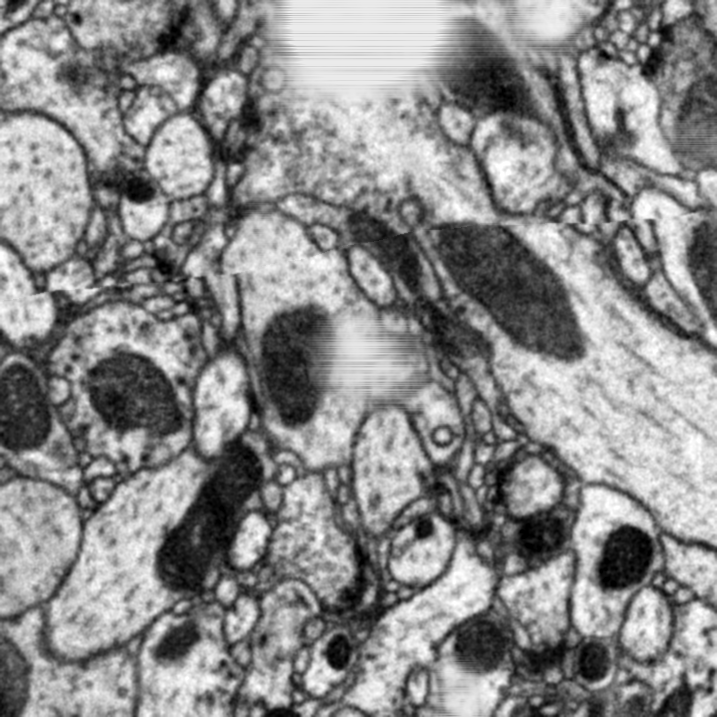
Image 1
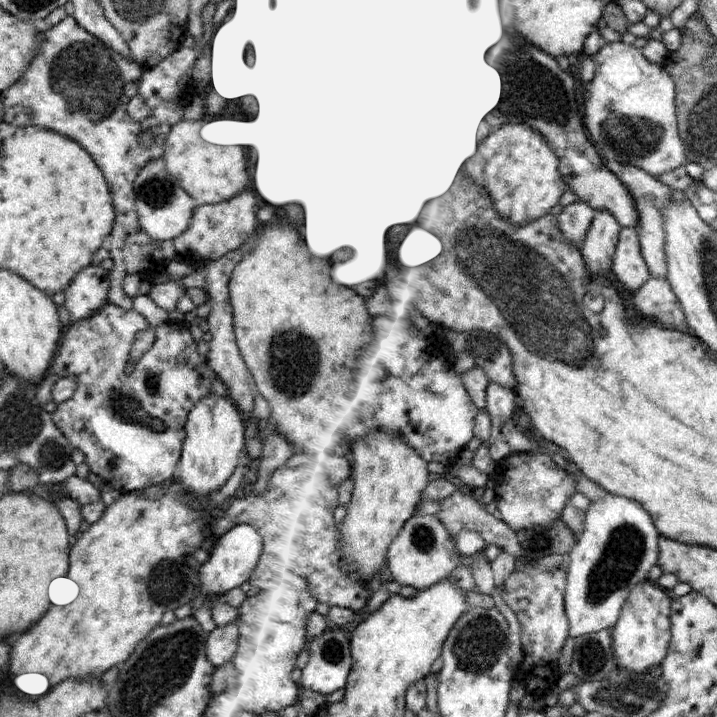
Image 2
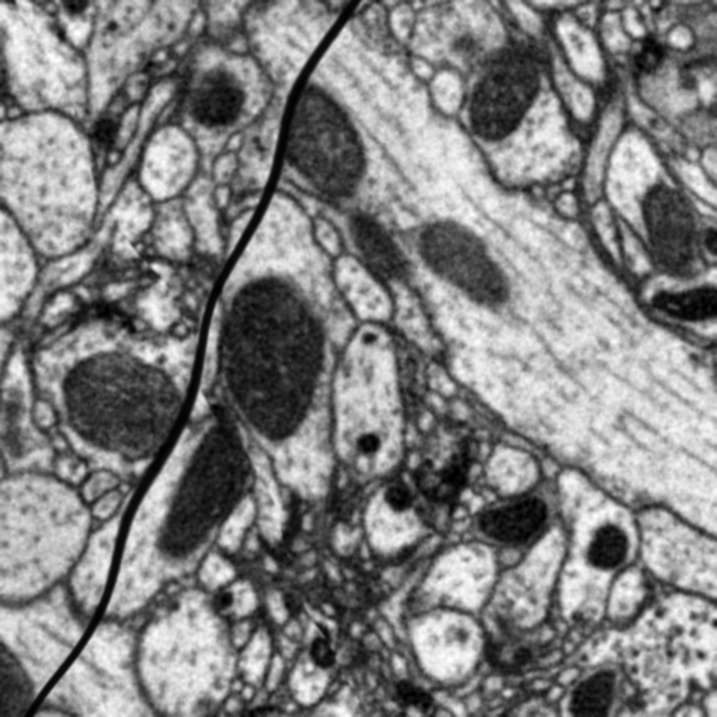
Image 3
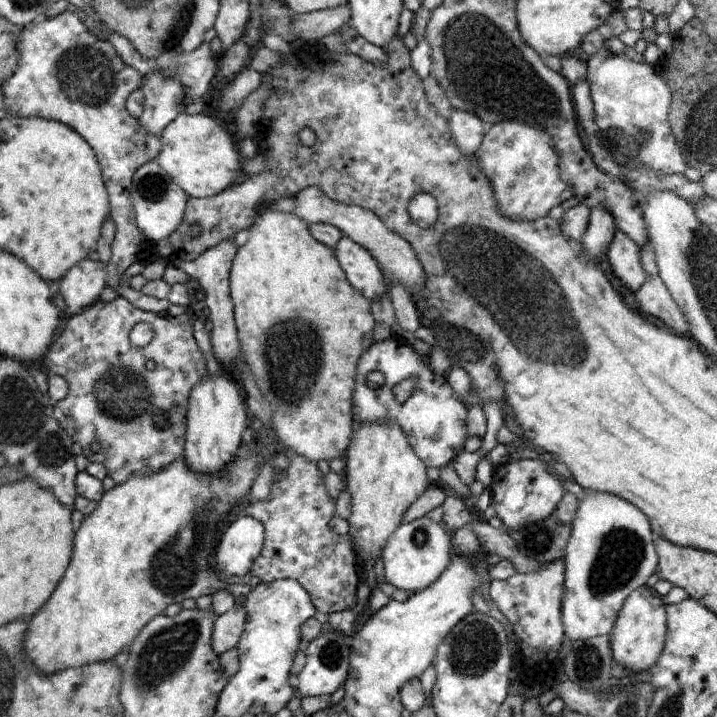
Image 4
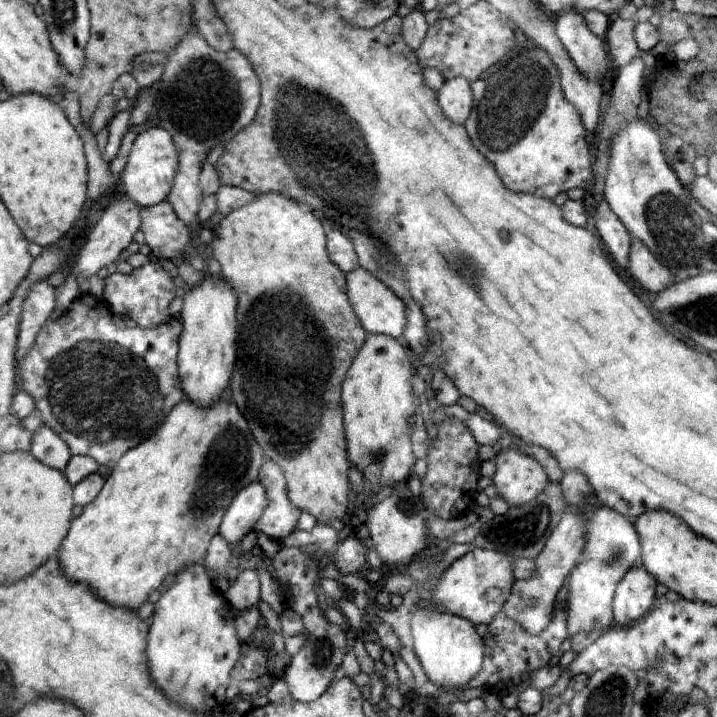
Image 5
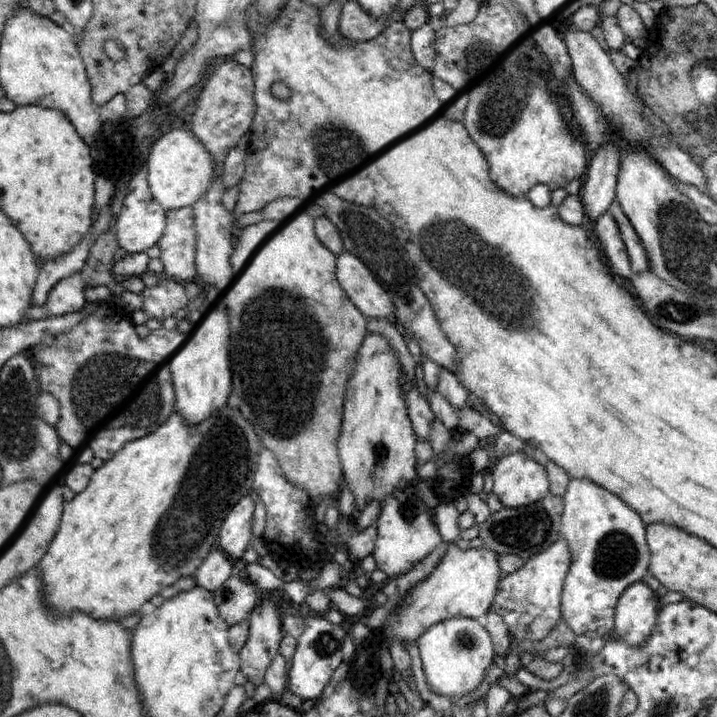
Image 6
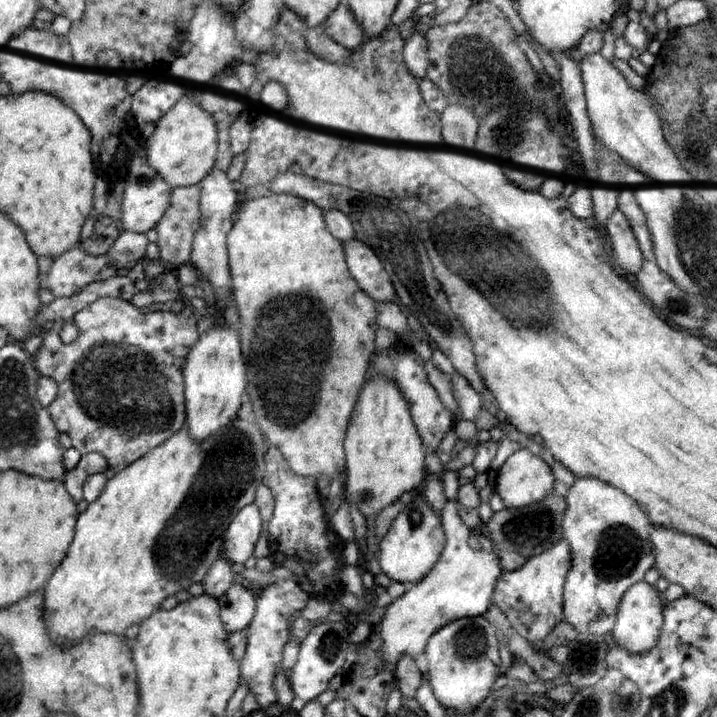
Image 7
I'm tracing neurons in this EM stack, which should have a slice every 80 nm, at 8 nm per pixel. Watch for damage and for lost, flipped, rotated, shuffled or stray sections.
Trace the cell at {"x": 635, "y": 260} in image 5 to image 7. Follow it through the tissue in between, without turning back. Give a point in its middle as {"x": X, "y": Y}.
{"x": 629, "y": 204}

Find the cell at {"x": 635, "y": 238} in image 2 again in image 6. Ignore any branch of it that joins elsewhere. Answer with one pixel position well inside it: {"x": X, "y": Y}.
{"x": 608, "y": 228}

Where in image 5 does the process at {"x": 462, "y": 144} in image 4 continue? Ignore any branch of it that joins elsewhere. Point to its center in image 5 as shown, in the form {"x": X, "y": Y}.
{"x": 456, "y": 96}

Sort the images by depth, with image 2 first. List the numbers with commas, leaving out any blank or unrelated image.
2, 4, 1, 7, 6, 3, 5

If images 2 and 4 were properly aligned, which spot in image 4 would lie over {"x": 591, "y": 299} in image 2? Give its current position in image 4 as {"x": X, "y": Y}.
{"x": 589, "y": 305}

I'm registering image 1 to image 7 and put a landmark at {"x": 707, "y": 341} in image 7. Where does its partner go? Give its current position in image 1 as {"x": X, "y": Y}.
{"x": 714, "y": 348}

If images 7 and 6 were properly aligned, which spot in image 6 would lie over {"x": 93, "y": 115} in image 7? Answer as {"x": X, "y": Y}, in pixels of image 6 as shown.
{"x": 96, "y": 133}

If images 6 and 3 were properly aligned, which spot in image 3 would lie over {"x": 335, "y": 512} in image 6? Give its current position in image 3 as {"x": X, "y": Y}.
{"x": 327, "y": 503}

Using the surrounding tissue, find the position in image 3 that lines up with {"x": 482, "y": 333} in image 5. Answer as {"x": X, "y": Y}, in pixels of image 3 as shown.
{"x": 472, "y": 322}

